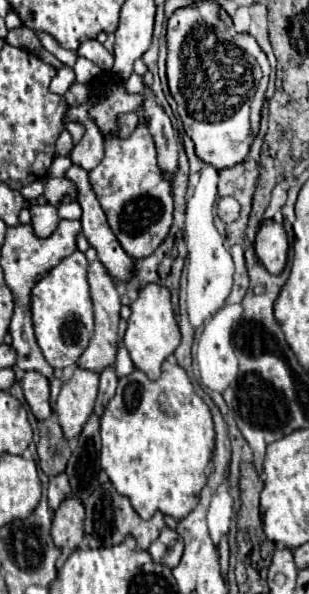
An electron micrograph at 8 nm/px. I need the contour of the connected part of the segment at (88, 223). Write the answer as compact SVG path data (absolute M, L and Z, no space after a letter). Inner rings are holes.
M71 166L67 172L65 172L65 178L71 180L75 186L77 186L77 202L81 204L83 208L83 216L81 216L81 224L83 224L83 234L87 238L87 242L91 244L91 248L95 248L99 260L103 262L103 266L107 268L107 274L115 280L115 284L123 284L123 282L129 282L133 278L133 268L135 268L135 260L131 256L127 256L127 252L121 248L121 244L117 242L115 234L111 232L109 224L107 224L107 218L105 218L105 212L89 184L89 172L83 170L81 166Z

